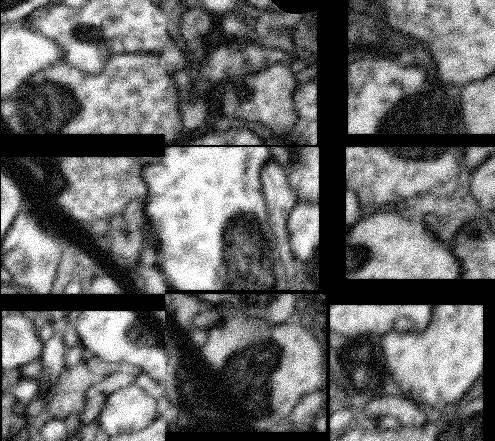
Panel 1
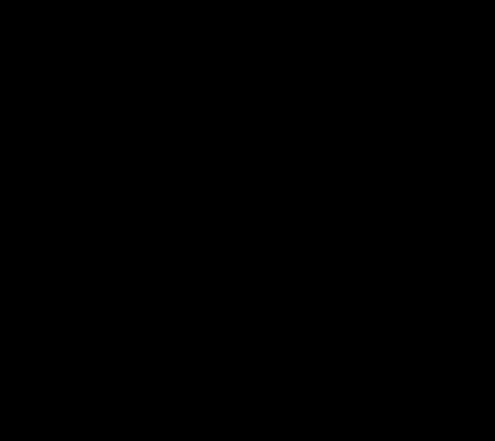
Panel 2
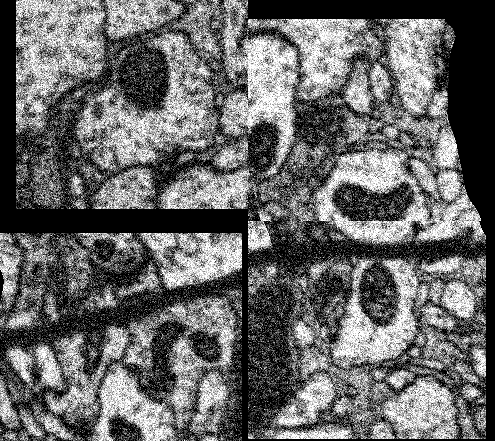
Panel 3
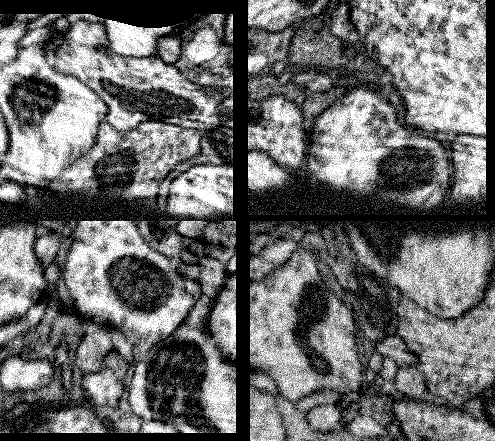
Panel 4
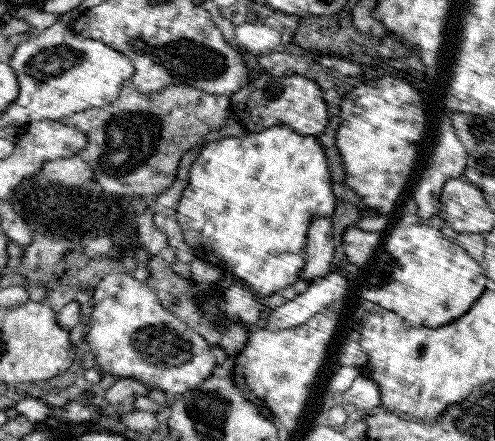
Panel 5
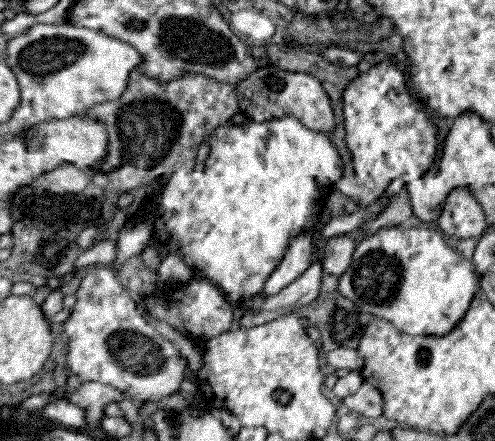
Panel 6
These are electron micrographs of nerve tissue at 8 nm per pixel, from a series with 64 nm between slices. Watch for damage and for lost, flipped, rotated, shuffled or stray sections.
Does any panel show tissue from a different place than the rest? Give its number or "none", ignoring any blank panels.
none

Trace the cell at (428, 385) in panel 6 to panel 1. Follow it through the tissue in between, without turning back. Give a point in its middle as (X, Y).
(438, 365)

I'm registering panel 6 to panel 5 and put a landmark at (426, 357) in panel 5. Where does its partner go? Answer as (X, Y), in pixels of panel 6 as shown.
(428, 363)

